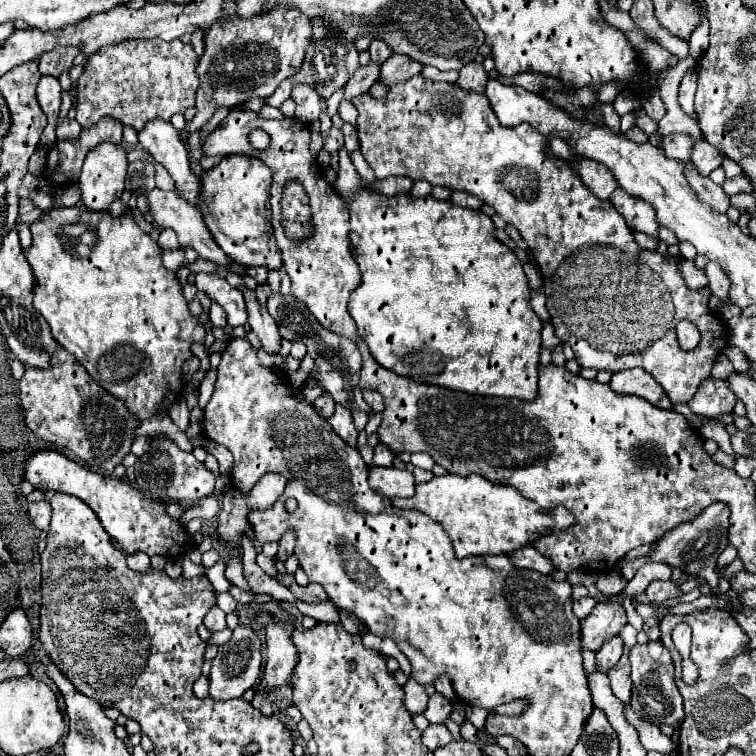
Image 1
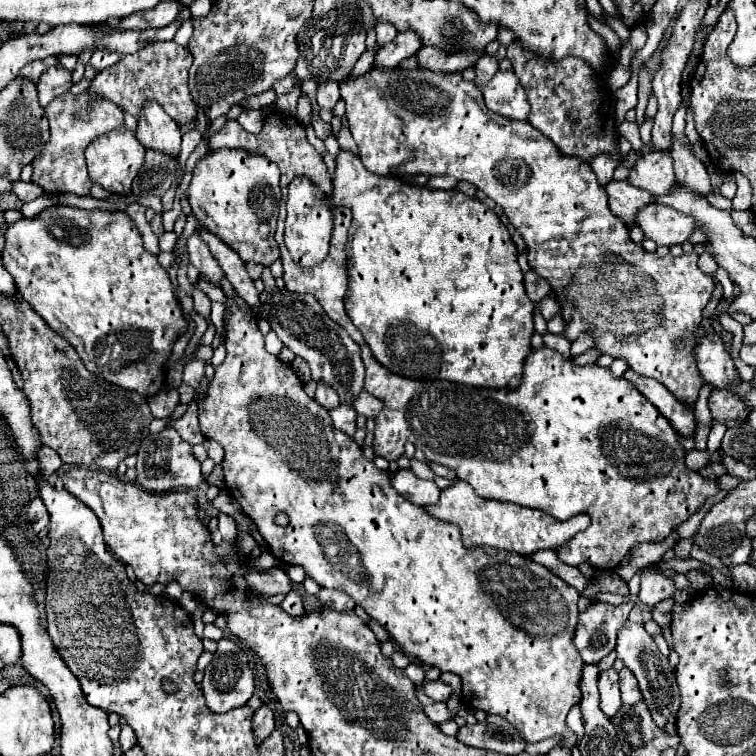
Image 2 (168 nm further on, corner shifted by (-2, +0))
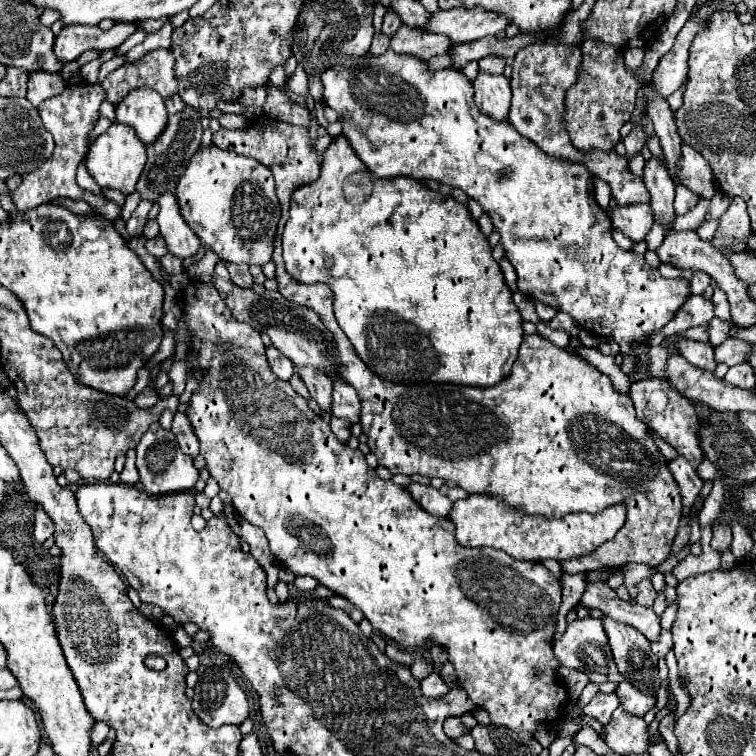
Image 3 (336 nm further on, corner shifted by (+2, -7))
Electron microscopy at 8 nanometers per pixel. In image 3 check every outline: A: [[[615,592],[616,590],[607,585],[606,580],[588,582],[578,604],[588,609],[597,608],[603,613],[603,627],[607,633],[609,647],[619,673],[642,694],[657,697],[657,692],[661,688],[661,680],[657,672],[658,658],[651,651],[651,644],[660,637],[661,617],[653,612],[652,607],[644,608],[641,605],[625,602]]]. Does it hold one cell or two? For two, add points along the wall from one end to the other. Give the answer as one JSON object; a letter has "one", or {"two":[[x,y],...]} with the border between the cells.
{"A":{"two":[[604,617],[610,617],[615,621],[630,624],[652,642]]}}

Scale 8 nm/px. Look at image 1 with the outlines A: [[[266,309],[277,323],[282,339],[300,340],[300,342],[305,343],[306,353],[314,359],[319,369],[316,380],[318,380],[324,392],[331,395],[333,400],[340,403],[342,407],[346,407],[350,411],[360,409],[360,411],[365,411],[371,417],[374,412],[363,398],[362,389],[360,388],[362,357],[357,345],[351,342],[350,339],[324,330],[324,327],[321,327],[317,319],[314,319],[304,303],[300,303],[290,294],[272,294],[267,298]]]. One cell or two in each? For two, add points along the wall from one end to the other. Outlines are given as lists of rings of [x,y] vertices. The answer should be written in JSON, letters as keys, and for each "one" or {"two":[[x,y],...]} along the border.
{"A":"one"}

